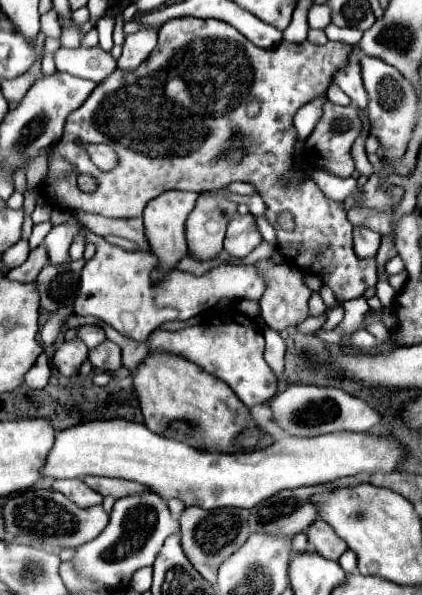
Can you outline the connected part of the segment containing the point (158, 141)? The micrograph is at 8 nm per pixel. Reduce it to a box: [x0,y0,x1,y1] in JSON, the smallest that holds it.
[43,17,377,301]

